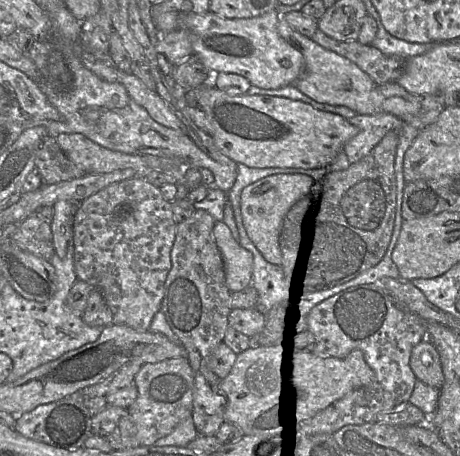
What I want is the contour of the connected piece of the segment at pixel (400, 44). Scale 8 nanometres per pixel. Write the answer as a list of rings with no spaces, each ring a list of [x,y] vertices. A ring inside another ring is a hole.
[[[374,16],[378,31],[371,45],[388,56],[410,58],[428,52],[436,43],[412,43],[392,36],[383,26],[378,16]]]

